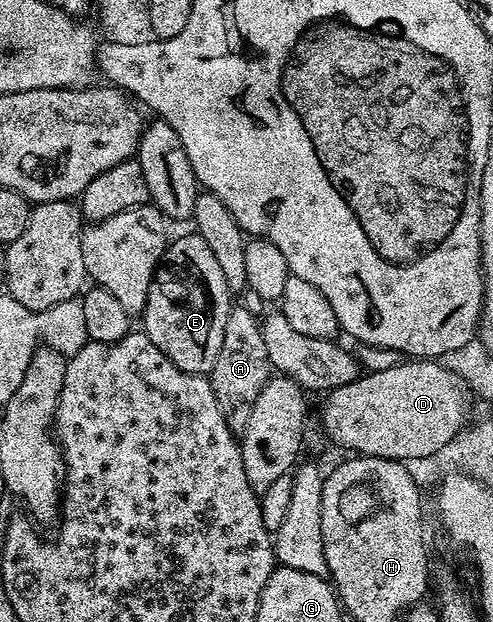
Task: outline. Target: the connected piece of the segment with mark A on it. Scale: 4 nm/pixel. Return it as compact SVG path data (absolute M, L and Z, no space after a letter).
M229 308L226 331L222 335L222 351L218 351L218 363L214 363L210 374L214 399L218 399L218 411L222 411L222 419L226 419L230 431L237 435L243 434L246 423L250 423L254 402L273 372L266 355L266 342L262 340L260 323L261 318L246 309Z

